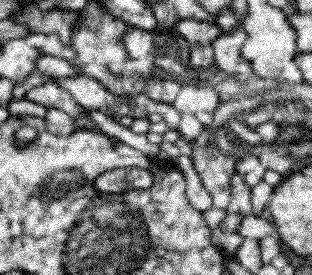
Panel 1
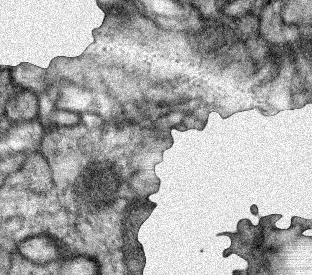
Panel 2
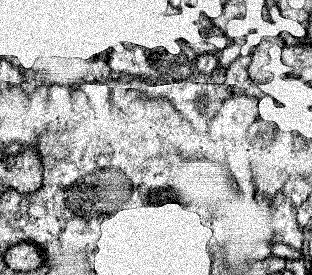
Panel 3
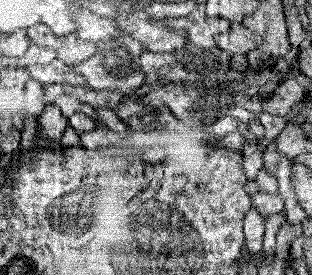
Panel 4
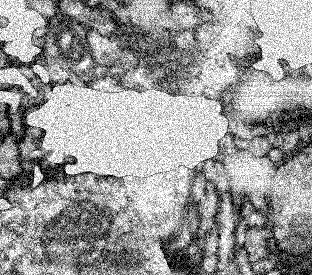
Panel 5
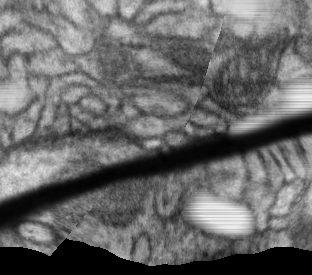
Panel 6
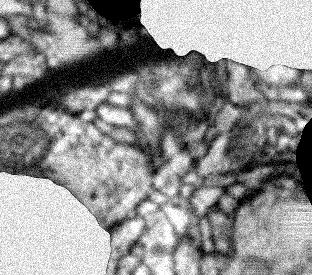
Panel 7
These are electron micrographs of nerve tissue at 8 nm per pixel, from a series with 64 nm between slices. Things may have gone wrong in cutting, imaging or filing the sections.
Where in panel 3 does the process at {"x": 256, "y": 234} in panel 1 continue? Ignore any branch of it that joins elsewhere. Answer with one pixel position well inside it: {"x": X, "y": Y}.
{"x": 278, "y": 250}

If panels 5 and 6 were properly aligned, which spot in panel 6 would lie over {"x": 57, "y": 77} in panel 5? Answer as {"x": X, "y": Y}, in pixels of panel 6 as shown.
{"x": 77, "y": 50}

